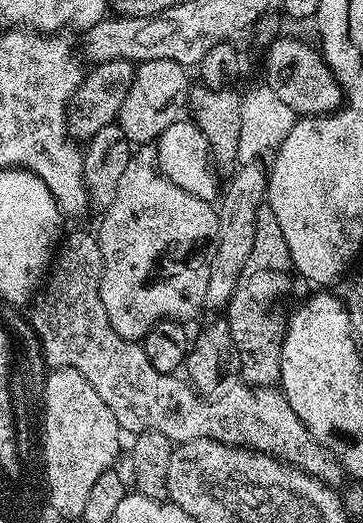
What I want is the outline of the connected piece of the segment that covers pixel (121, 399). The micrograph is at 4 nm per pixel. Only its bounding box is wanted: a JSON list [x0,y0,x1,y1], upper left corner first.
[28,231,343,486]

